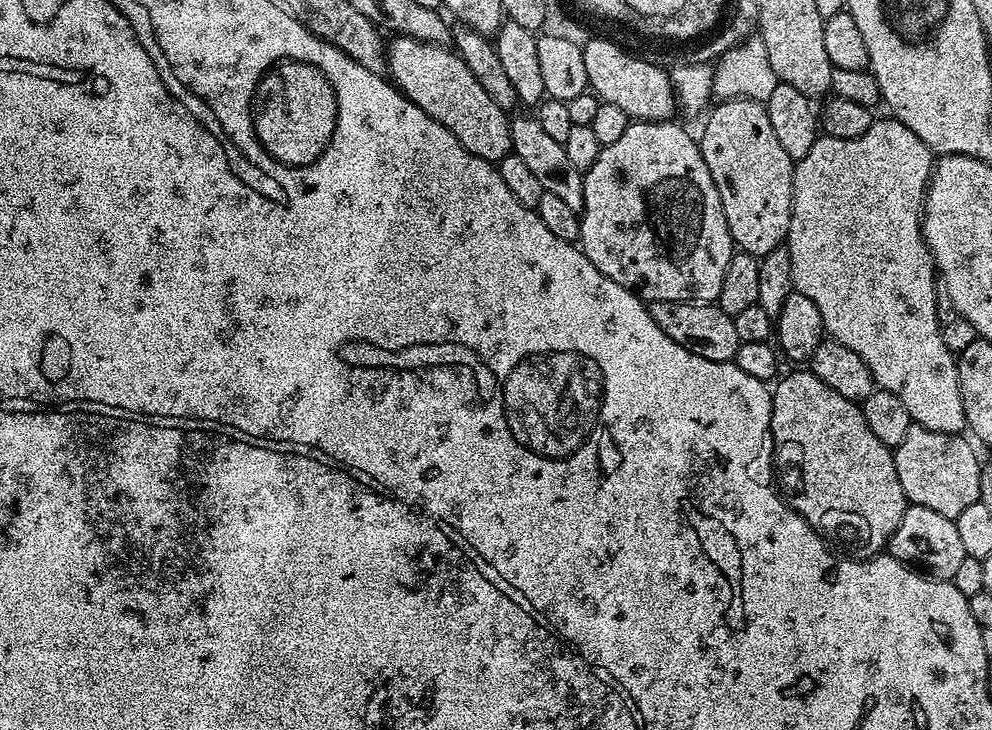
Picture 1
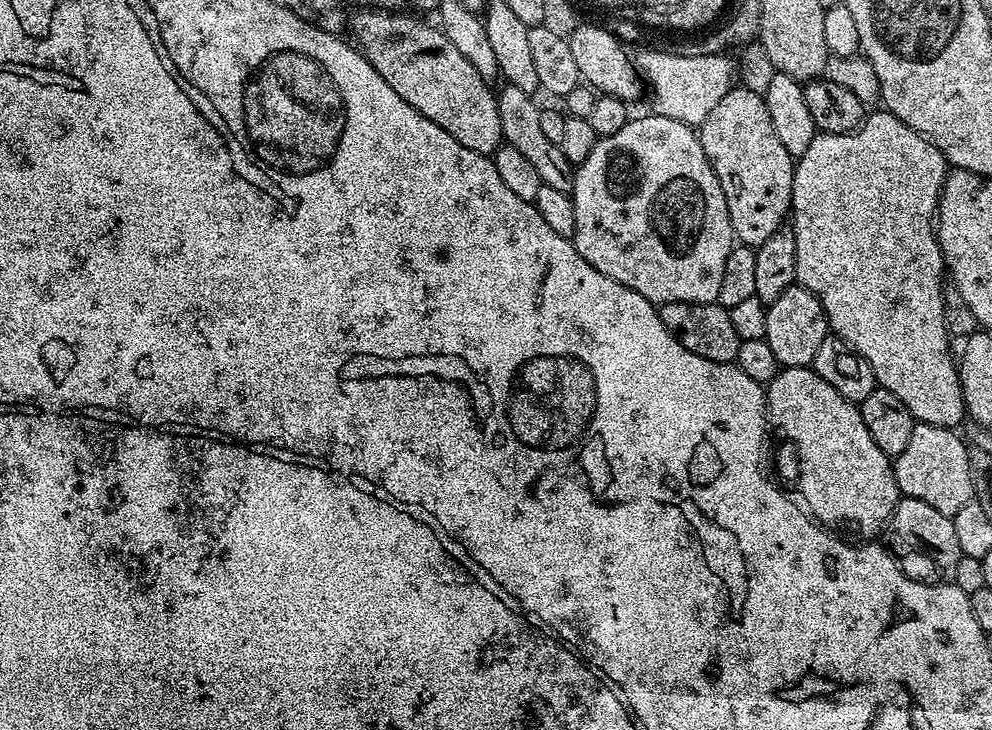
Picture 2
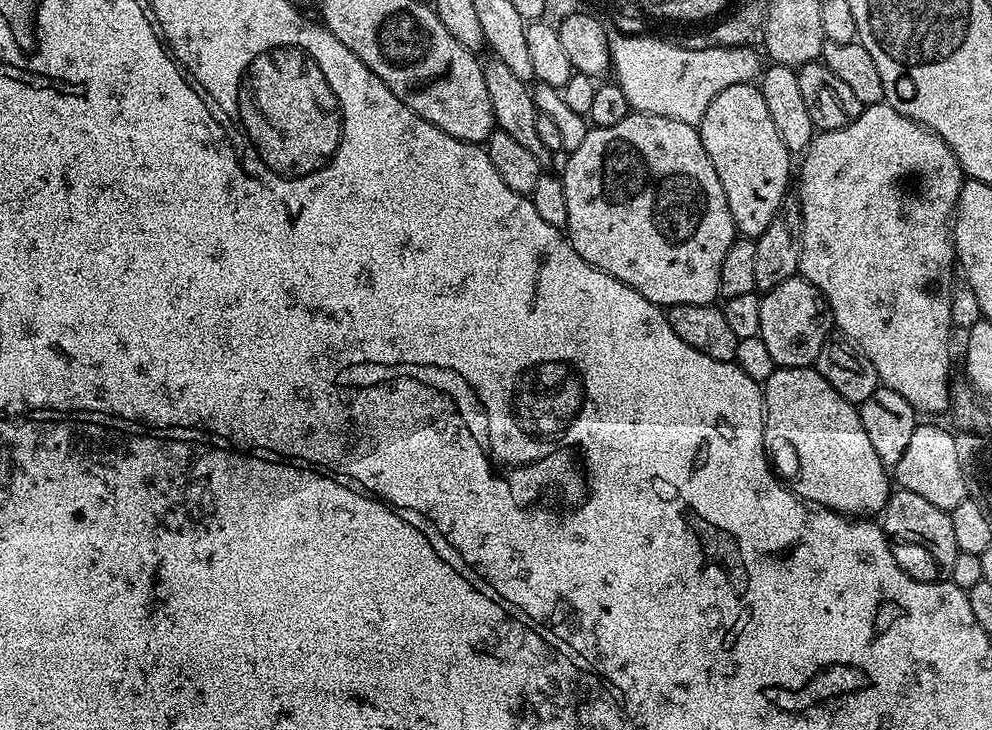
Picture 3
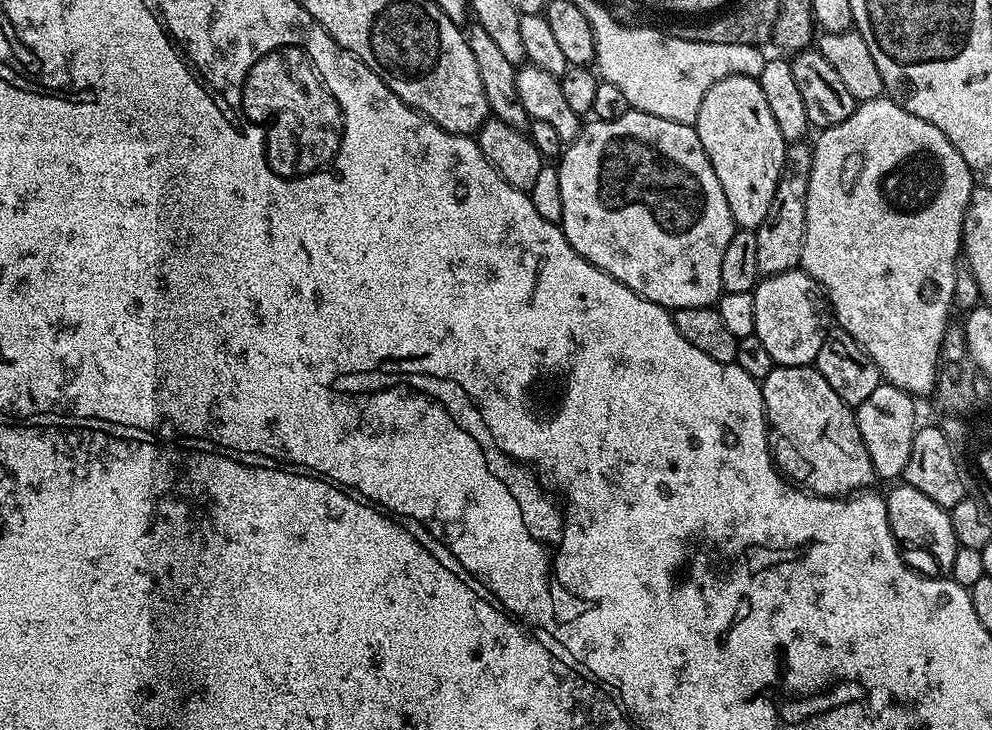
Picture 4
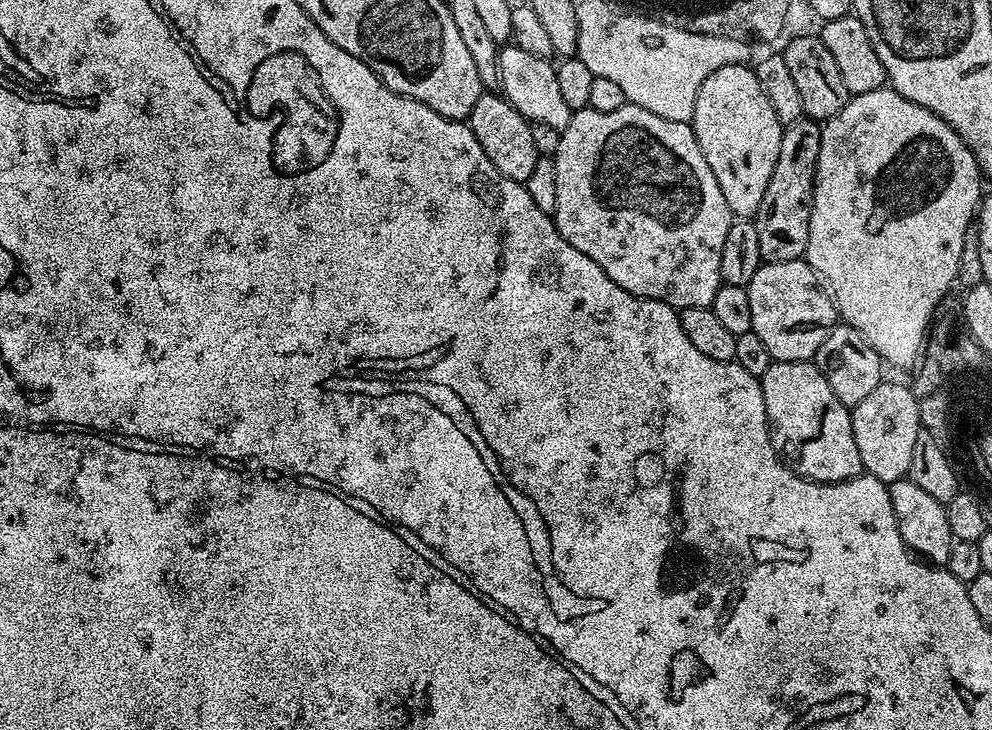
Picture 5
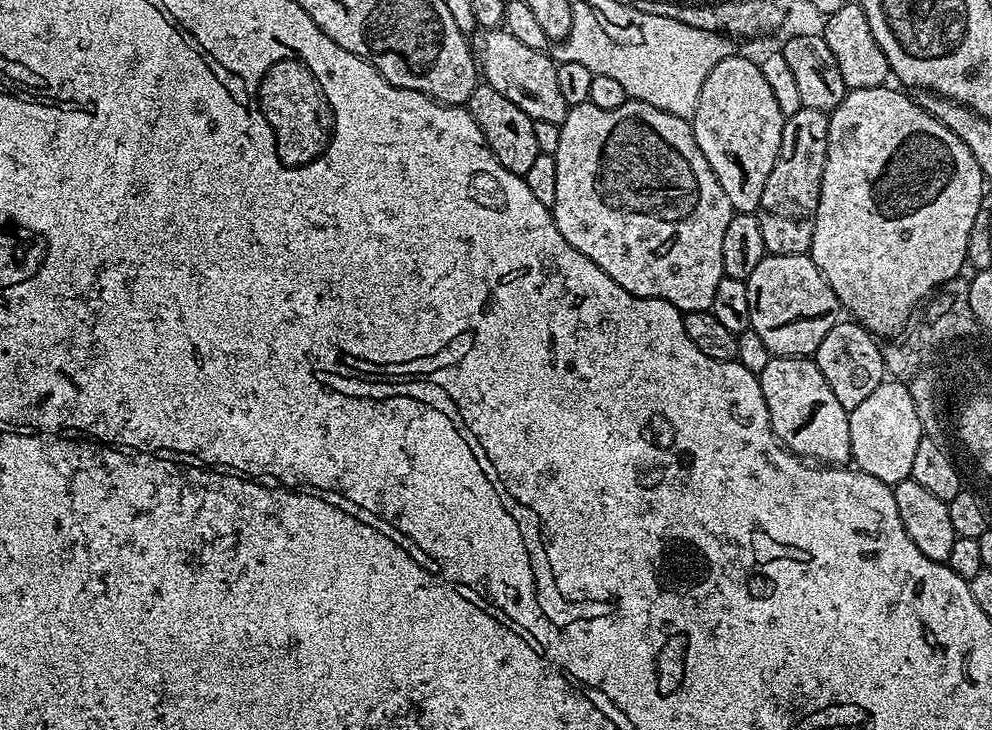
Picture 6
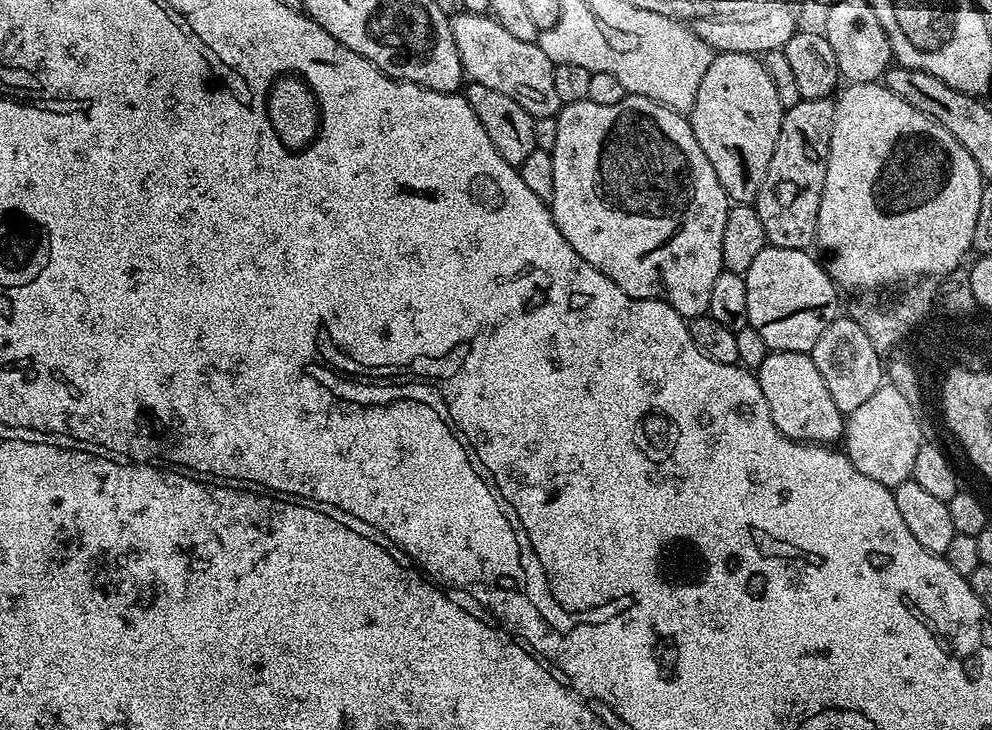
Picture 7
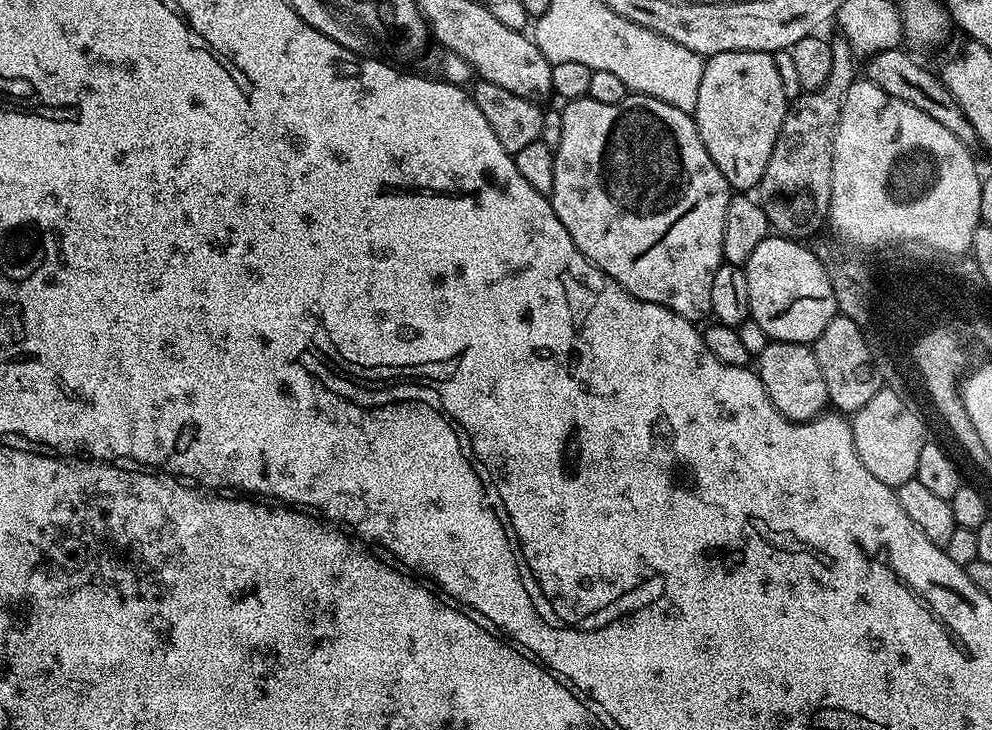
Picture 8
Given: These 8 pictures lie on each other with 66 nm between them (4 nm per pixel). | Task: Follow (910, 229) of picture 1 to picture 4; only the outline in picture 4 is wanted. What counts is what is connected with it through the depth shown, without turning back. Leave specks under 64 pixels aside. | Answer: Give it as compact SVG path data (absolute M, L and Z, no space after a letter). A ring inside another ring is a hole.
M890 98L857 103L854 114L850 114L846 122L823 129L817 136L820 137L812 144L810 182L806 186L806 234L802 242L800 268L820 285L835 323L836 320L840 323L839 331L850 334L850 338L864 347L887 383L898 386L913 398L931 397L937 387L938 365L942 360L940 347L944 344L944 331L948 328L948 311L954 308L954 278L956 265L962 256L964 215L974 187L970 166L966 166L962 154L954 150L950 138L946 138L938 126L930 126L930 122L910 114Z

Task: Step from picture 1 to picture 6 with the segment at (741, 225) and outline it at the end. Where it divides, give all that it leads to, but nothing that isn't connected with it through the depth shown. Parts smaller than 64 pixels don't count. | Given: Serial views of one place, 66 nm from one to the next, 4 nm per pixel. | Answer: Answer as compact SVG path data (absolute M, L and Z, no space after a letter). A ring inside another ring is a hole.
M730 55L702 82L702 94L698 94L698 106L690 121L692 133L736 212L755 213L759 209L766 178L770 178L782 146L785 119L755 59Z

